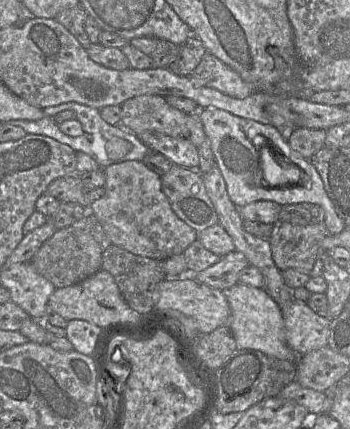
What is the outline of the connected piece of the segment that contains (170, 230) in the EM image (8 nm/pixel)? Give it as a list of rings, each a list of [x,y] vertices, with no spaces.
[[[128,160],[103,168],[105,194],[88,208],[102,226],[111,244],[132,254],[165,260],[184,250],[197,239],[197,231],[172,210],[162,191],[161,176],[142,161]]]

